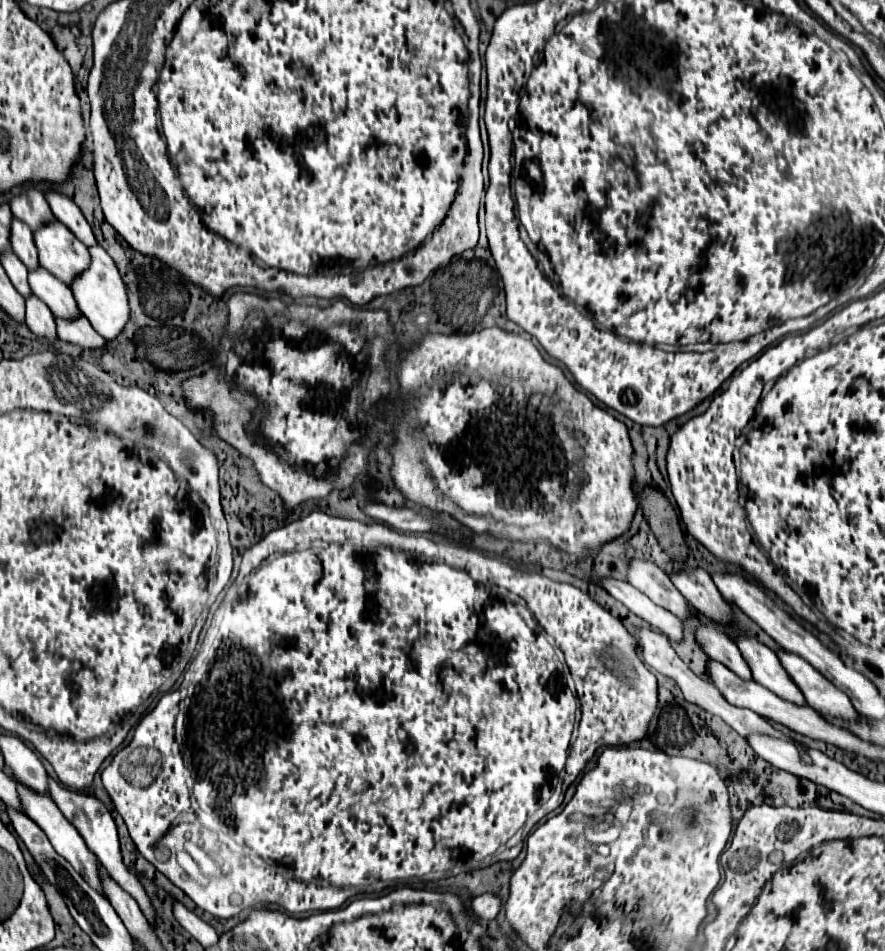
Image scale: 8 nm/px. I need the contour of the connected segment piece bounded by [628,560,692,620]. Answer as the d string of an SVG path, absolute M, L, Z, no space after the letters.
M632 560L628 570L628 582L644 592L654 604L674 612L680 620L692 616L688 600L674 588L668 574L646 560Z

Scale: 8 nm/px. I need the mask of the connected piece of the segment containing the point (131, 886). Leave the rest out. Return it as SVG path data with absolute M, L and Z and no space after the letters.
M50 778L50 796L52 796L52 800L56 802L56 806L60 808L60 812L76 826L76 830L80 832L80 836L84 838L84 842L88 844L88 848L98 856L100 864L106 868L106 872L110 874L110 878L114 878L114 882L118 882L118 884L136 900L136 904L140 906L140 910L142 910L142 914L146 916L146 920L154 926L154 922L156 922L156 912L154 912L154 908L152 908L152 904L150 904L150 898L148 898L144 886L140 884L138 876L136 876L134 872L130 872L130 870L124 866L124 862L122 862L116 824L114 824L110 812L106 810L106 806L104 806L98 798L72 792L72 790L64 788L62 784L54 782L52 778Z

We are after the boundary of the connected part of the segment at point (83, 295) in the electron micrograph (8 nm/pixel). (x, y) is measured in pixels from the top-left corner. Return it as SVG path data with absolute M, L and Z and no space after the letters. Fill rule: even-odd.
M102 246L90 248L90 256L92 256L92 264L84 272L84 276L78 276L78 280L74 280L72 292L74 292L74 298L78 302L78 308L88 318L92 328L102 338L112 342L112 340L118 338L118 334L124 330L126 322L130 320L130 306L128 306L128 296L126 296L126 284L122 282L122 276L118 272L114 260L108 256L108 252Z

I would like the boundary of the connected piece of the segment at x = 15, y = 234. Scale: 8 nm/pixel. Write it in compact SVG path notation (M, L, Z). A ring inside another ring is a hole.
M16 218L12 222L12 238L10 238L10 242L12 242L14 254L22 260L22 264L28 270L36 270L38 268L38 252L36 252L36 246L34 246L32 232L30 232L30 228L26 228L26 224L22 224Z

